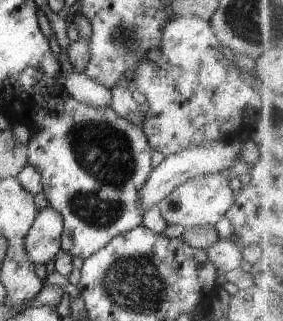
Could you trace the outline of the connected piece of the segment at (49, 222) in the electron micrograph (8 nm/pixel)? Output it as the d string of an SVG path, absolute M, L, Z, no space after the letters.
M47 205L38 211L30 230L25 236L25 249L34 264L46 264L61 249L63 233L62 215Z

